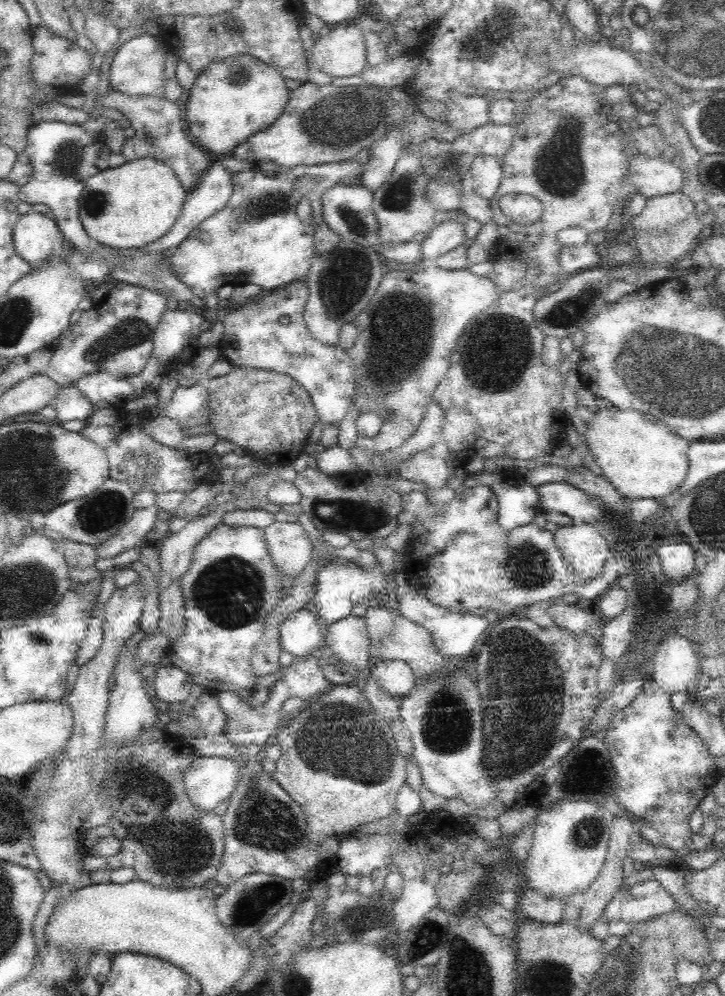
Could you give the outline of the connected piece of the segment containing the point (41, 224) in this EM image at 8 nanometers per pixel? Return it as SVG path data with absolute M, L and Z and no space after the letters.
M30 210L28 214L19 215L13 242L18 255L32 266L62 251L65 237L50 214Z

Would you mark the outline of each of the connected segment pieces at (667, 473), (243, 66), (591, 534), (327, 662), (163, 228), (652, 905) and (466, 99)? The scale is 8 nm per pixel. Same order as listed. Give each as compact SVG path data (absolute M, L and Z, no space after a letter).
M615 406L600 408L592 413L582 439L586 442L599 473L606 477L625 499L655 498L662 501L665 496L678 490L686 478L689 466L687 452L691 441L668 432L668 426L652 414L644 414L636 409L620 410Z
M236 55L213 62L191 83L186 103L185 126L196 136L197 146L216 154L230 154L259 130L270 126L282 114L291 91L273 66L251 57Z
M592 524L558 527L553 537L576 579L586 584L602 572L606 560L612 556L602 532Z
M354 615L341 618L334 624L324 627L324 638L317 657L320 669L331 684L358 684L365 682L369 675L369 668L373 660L373 649L368 636L365 617Z
M152 157L126 161L121 166L101 170L86 180L79 200L79 219L90 239L100 246L112 250L140 249L168 233L176 223L186 195L185 187L181 185L174 169L165 162Z
M652 877L652 880L639 881L616 892L608 902L602 917L608 924L618 920L638 926L645 920L674 910L675 904L672 895Z
M465 94L454 102L446 102L446 124L458 132L467 133L484 126L489 121L488 95L472 96Z

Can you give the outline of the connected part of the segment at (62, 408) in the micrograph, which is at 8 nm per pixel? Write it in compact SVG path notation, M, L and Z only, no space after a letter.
M74 383L61 387L57 397L52 403L56 409L58 420L86 420L92 415L93 404L88 398L82 396Z

